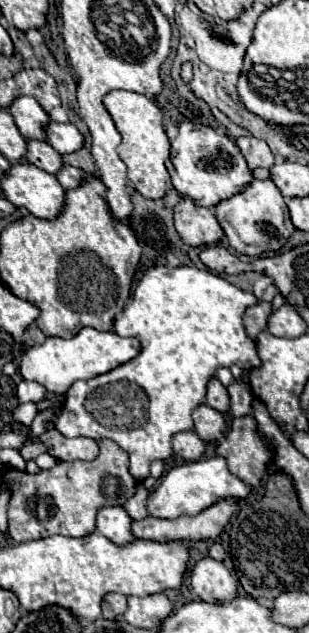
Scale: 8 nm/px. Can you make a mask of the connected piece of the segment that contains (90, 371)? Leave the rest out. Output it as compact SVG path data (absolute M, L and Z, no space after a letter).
M92 327L80 329L72 339L46 337L42 345L30 347L20 361L20 373L28 381L40 383L52 395L64 395L66 389L78 379L92 379L106 373L140 353L138 339L124 339L112 331L96 331Z

